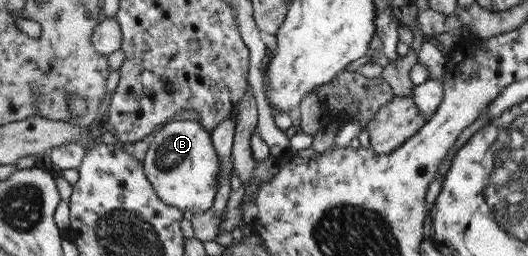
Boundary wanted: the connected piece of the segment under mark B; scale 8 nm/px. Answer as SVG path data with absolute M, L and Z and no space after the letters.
M192 120L167 123L154 134L146 150L143 168L164 203L178 207L184 216L192 216L214 206L222 168L211 133L202 124Z

